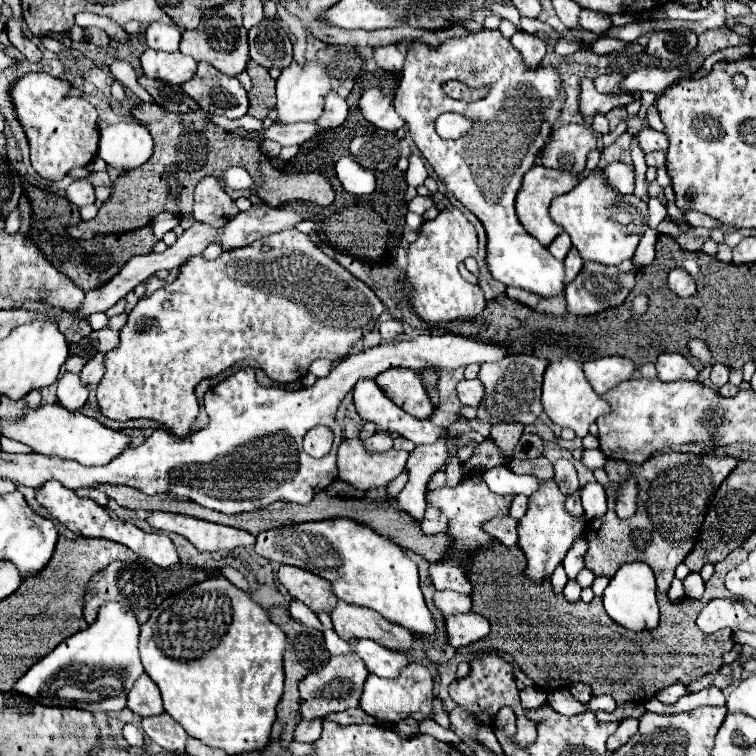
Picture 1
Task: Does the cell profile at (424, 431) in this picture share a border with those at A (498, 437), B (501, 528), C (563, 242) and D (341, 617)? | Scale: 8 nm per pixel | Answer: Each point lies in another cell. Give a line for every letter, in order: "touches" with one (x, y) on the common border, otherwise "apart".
A: apart
B: apart
C: apart
D: apart

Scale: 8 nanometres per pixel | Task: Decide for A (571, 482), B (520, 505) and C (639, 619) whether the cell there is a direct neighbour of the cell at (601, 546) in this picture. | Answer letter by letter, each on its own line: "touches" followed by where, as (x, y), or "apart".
A: apart
B: apart
C: touches (641, 562)

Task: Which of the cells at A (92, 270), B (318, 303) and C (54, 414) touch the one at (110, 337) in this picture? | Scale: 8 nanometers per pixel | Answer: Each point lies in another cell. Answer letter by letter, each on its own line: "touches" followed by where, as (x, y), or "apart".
A: apart
B: touches (119, 336)
C: apart

